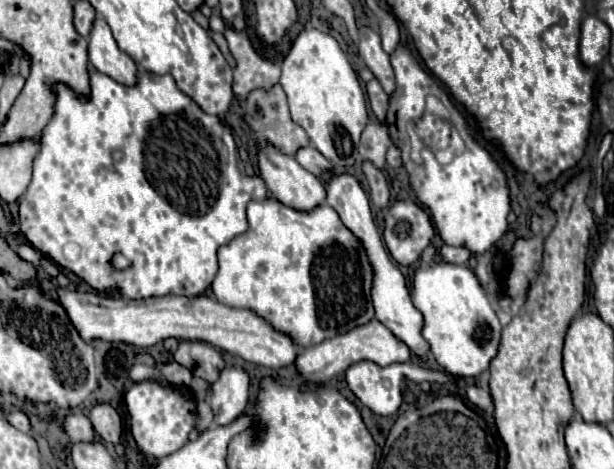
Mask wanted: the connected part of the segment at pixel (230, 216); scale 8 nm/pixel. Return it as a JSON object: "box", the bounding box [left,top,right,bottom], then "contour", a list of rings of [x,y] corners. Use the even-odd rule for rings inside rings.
{"box":[19,70,267,300],"contour":[[[91,70],[91,98],[89,100],[83,100],[81,96],[73,94],[73,90],[69,90],[67,86],[55,86],[55,94],[57,94],[55,114],[53,114],[49,126],[45,126],[45,130],[41,132],[41,150],[35,158],[35,178],[31,180],[27,192],[21,196],[21,202],[19,202],[19,214],[21,214],[19,226],[21,226],[21,232],[25,234],[25,238],[31,242],[33,248],[43,252],[47,258],[51,258],[59,266],[63,266],[63,268],[71,270],[73,274],[77,274],[79,278],[83,278],[87,284],[91,284],[99,292],[119,288],[123,292],[123,296],[135,298],[135,300],[151,298],[151,296],[167,296],[167,294],[177,294],[177,296],[203,294],[205,288],[215,278],[217,248],[223,246],[225,242],[229,242],[231,238],[235,238],[237,234],[243,234],[245,230],[249,230],[247,216],[245,216],[247,204],[251,200],[263,202],[267,198],[267,186],[265,186],[263,178],[261,176],[245,176],[239,172],[233,140],[229,140],[229,148],[227,148],[227,142],[219,140],[219,138],[215,138],[215,144],[213,144],[211,128],[213,128],[213,120],[217,120],[217,116],[197,110],[197,104],[177,88],[171,74],[157,76],[147,70],[141,70],[135,86],[123,86],[123,84],[115,82],[113,78]],[[113,148],[123,150],[125,158],[119,162],[113,162],[113,158],[111,158]],[[115,252],[121,252],[127,258],[131,258],[133,266],[123,272],[113,270],[111,256]]]}

